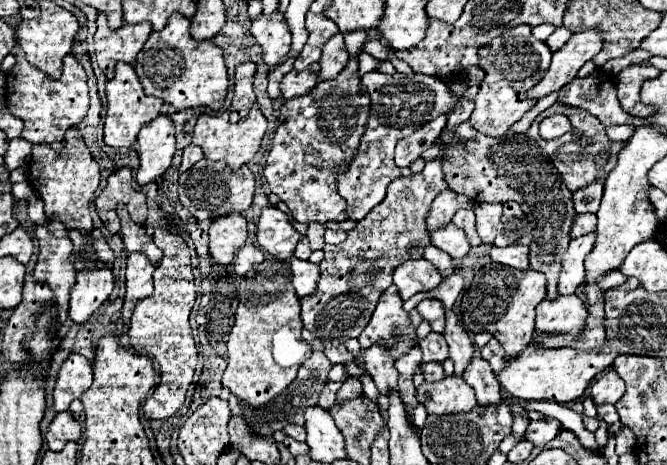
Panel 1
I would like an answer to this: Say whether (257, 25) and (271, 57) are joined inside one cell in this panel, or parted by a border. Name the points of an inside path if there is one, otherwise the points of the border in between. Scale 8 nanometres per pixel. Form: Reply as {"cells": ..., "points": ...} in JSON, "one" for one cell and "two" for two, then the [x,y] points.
{"cells":"one","points":[[265,41]]}

